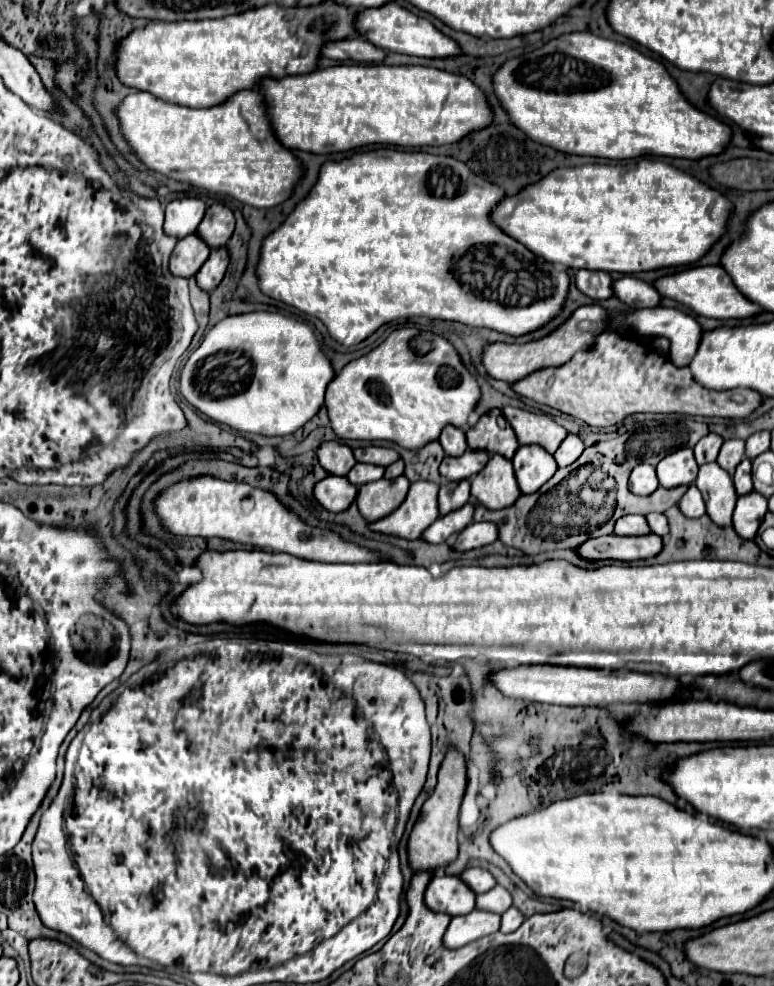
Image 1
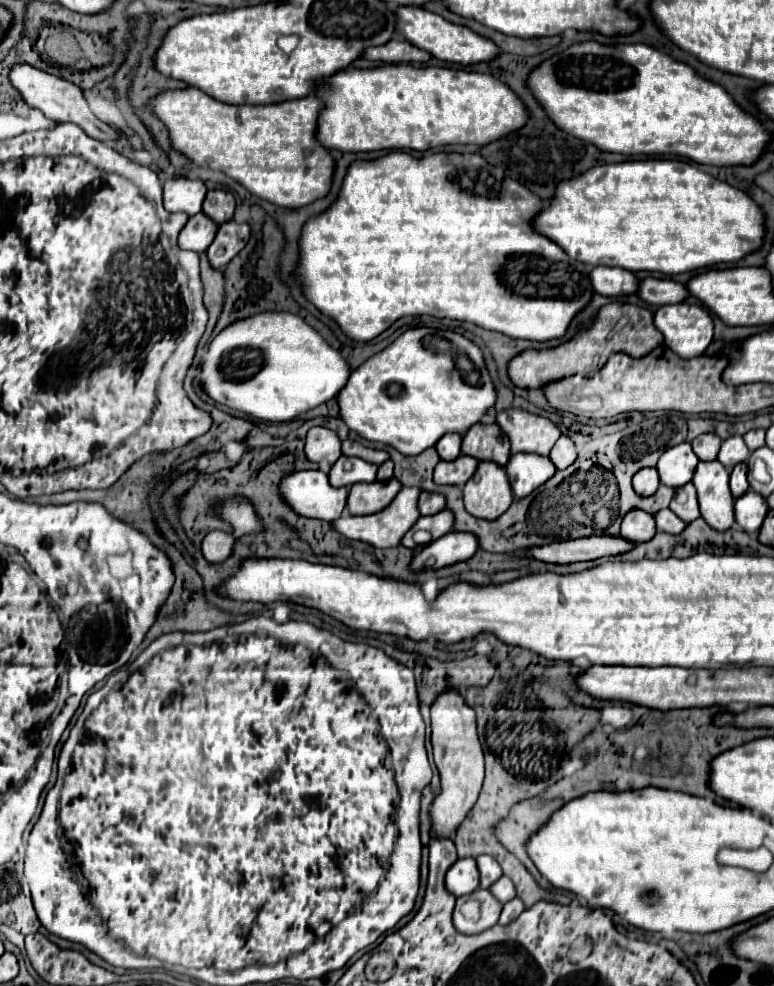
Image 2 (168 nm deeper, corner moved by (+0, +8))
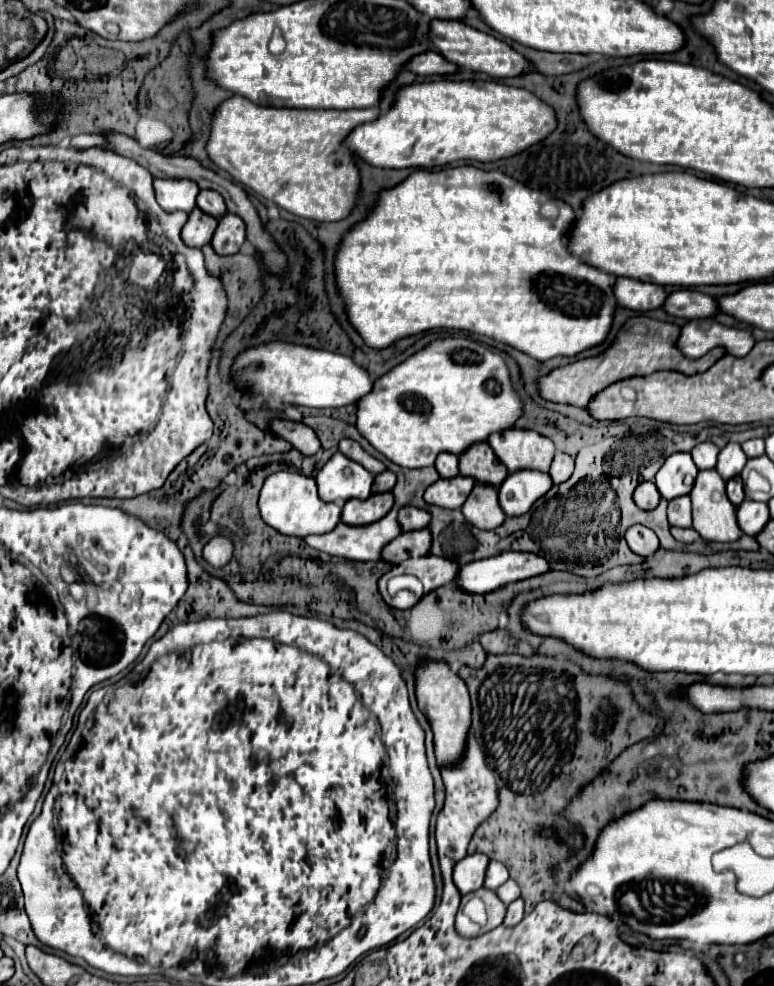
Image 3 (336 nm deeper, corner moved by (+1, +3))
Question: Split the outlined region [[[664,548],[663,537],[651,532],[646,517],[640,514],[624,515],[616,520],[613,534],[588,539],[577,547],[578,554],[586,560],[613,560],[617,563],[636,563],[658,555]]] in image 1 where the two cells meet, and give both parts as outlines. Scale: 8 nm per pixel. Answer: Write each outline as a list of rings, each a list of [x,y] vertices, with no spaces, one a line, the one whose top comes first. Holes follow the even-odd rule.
[[[629,514],[618,518],[613,529],[613,534],[619,536],[648,535],[650,532],[646,517],[640,514]]]
[[[608,534],[588,539],[577,547],[578,554],[586,560],[613,560],[617,563],[636,563],[658,555],[664,548],[663,537],[648,535],[619,536]]]

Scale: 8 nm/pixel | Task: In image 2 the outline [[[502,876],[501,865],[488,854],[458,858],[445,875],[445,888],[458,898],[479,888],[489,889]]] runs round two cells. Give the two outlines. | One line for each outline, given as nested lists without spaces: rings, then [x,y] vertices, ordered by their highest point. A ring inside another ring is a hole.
[[[479,854],[475,857],[480,872],[479,888],[489,889],[489,887],[503,876],[500,864],[488,854]]]
[[[475,857],[458,858],[445,875],[447,891],[462,897],[479,889],[480,872]]]

